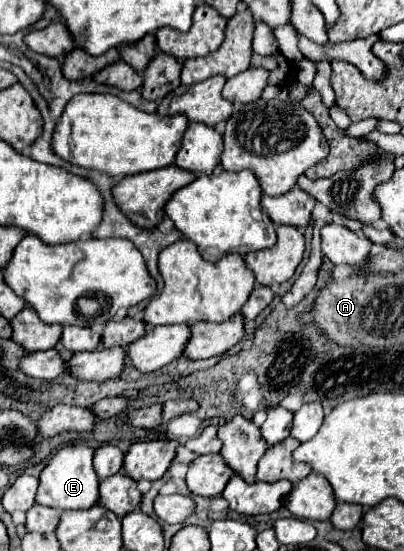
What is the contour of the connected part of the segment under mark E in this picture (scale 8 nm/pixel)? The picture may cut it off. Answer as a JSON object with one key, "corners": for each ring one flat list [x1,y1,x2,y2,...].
{"corners":[[83,443,67,445,59,449,51,461,45,465,39,477,39,489,37,489,37,503,45,507,55,509,89,509,99,501,99,479,93,469,93,453,95,449]]}

